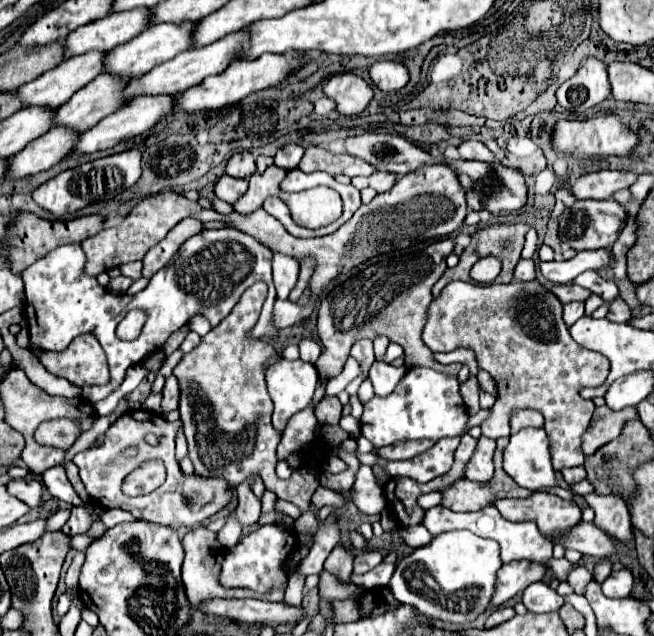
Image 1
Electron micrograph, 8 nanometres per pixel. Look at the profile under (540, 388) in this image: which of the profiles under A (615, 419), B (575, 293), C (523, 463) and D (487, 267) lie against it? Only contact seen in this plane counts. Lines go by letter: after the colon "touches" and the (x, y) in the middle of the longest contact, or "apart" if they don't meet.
A: touches (585, 431)
B: touches (556, 296)
C: touches (549, 448)
D: touches (482, 283)

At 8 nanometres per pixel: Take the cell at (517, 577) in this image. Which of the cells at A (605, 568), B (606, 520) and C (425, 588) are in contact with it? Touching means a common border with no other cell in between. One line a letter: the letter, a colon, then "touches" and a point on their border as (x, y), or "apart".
A: apart
B: apart
C: touches (495, 585)

